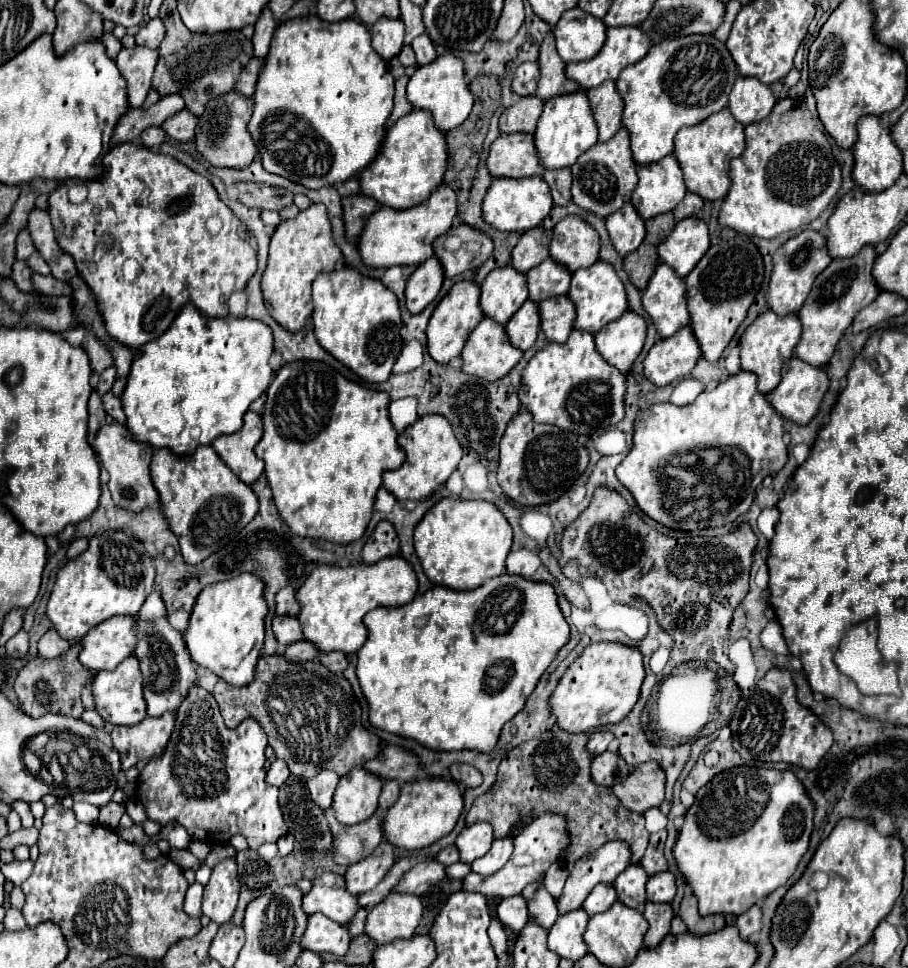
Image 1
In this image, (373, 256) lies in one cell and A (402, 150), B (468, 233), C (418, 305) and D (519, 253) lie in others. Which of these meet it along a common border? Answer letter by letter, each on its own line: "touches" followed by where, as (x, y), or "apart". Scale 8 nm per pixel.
A: touches (414, 205)
B: touches (437, 238)
C: touches (425, 260)
D: apart

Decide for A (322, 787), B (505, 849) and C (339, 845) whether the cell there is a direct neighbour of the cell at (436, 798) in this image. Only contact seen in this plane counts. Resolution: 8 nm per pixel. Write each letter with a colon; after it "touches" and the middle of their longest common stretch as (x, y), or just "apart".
A: apart
B: apart
C: touches (381, 826)

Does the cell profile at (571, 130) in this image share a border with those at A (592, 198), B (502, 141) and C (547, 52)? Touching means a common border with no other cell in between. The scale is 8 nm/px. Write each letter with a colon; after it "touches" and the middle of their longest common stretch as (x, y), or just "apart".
A: touches (584, 153)
B: touches (538, 153)
C: touches (562, 94)

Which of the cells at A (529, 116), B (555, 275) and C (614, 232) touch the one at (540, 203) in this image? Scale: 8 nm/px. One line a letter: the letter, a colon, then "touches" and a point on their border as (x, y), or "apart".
A: apart
B: apart
C: apart

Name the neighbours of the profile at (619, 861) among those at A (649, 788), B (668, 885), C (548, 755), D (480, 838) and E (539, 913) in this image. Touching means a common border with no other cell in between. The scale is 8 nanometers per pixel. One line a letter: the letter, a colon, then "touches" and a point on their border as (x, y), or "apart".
A: apart
B: apart
C: touches (605, 843)
D: apart
E: touches (556, 907)

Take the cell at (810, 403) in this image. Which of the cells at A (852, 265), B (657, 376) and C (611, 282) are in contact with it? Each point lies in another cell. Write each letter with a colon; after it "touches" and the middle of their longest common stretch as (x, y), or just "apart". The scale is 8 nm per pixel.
A: touches (807, 363)
B: apart
C: apart

